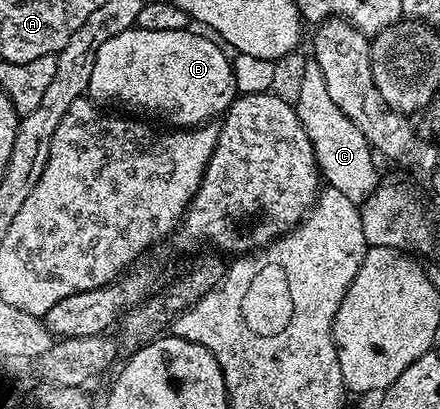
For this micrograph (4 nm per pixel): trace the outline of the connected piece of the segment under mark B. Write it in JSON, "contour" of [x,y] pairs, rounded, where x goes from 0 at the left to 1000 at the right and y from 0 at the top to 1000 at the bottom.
{"contour":[[[302,68],[241,98],[241,108],[223,117],[198,237],[220,254],[257,249],[264,259],[284,259],[291,267],[284,271],[307,274],[339,291],[366,289],[368,296],[382,298],[373,303],[391,313],[443,313],[489,291],[482,289],[489,279],[507,281],[541,230],[530,154],[520,134],[509,134],[511,115],[498,100],[436,81],[434,71],[405,78],[350,78]]]}

